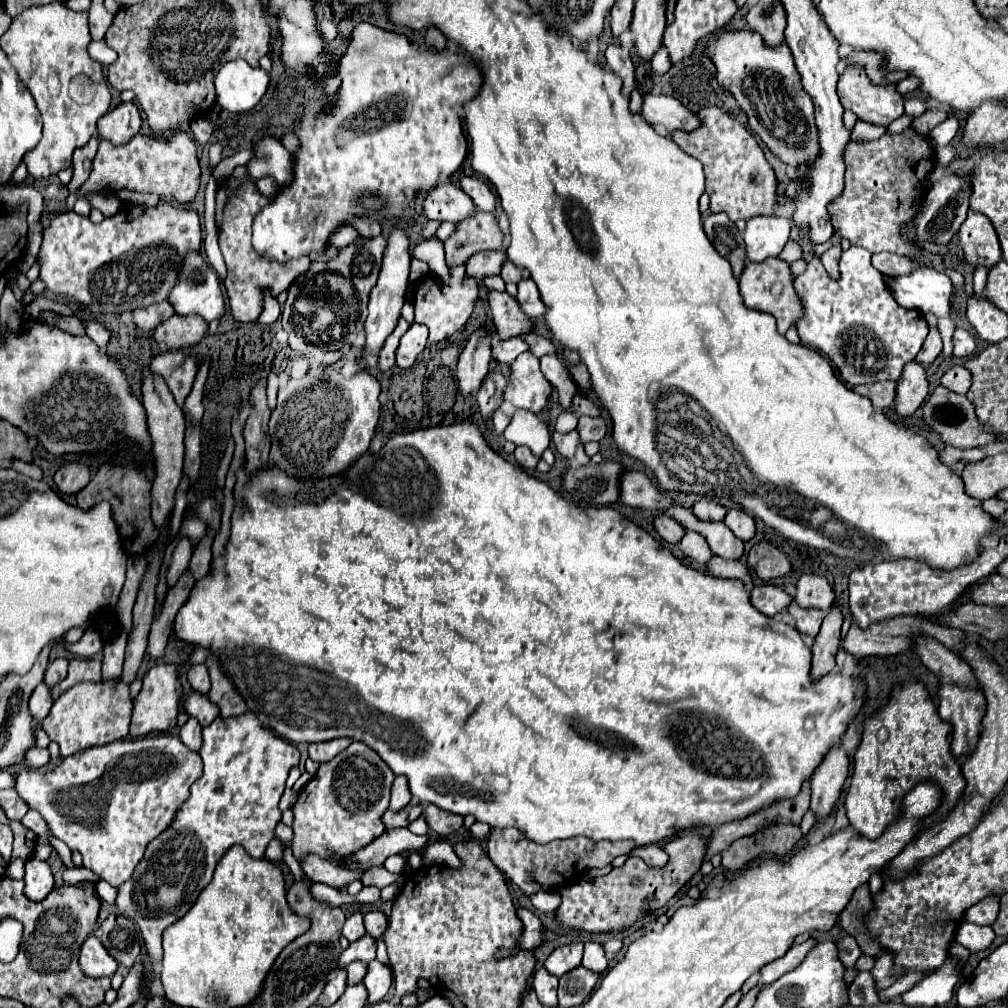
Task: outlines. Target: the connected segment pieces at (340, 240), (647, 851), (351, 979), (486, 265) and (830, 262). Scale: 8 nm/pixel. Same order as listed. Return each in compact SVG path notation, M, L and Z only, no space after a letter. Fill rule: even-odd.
M340 225L336 231L334 231L334 235L330 237L330 245L334 245L334 247L344 247L344 245L348 245L350 241L354 241L358 237L358 231L354 229L354 227L350 227L350 225Z
M648 845L648 847L636 847L632 851L632 855L638 851L636 857L640 857L646 865L650 867L662 867L666 861L668 861L668 855L664 851L662 845Z
M352 961L348 967L348 985L356 985L364 979L364 973L366 973L366 963L364 961Z
M484 251L476 253L472 261L468 261L468 277L476 277L478 281L490 275L500 275L500 269L506 261L506 251Z
M834 245L820 257L822 265L824 265L824 269L828 271L830 277L838 277L838 259L840 259L840 255L842 255L842 247Z

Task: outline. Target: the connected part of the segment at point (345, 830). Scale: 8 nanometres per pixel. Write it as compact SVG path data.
M354 741L348 749L344 749L344 753L338 753L336 759L322 763L318 773L306 783L296 805L292 807L294 857L302 859L308 853L318 853L324 859L332 857L336 863L380 837L386 831L382 815L390 803L392 781L392 769L380 759L374 749L360 741Z

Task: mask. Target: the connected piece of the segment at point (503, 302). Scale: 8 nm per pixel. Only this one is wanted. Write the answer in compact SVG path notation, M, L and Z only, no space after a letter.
M490 291L488 303L490 303L494 327L498 331L500 341L506 341L506 339L518 337L518 335L526 335L532 331L532 327L534 327L532 319L520 309L518 301L514 297L510 297L508 293Z

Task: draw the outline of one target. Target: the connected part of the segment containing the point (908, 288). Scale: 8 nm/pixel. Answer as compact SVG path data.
M914 269L908 275L894 277L890 281L890 291L904 309L934 313L938 321L950 319L952 281L946 273L936 269Z

